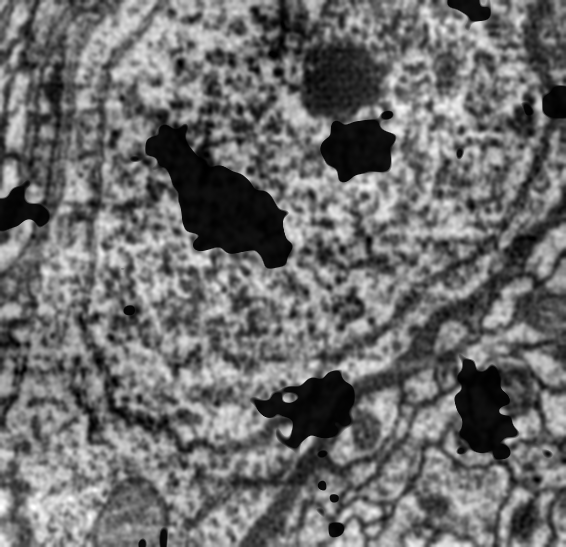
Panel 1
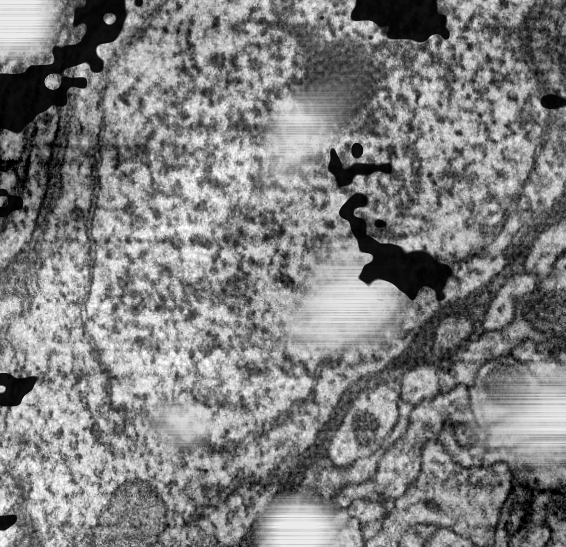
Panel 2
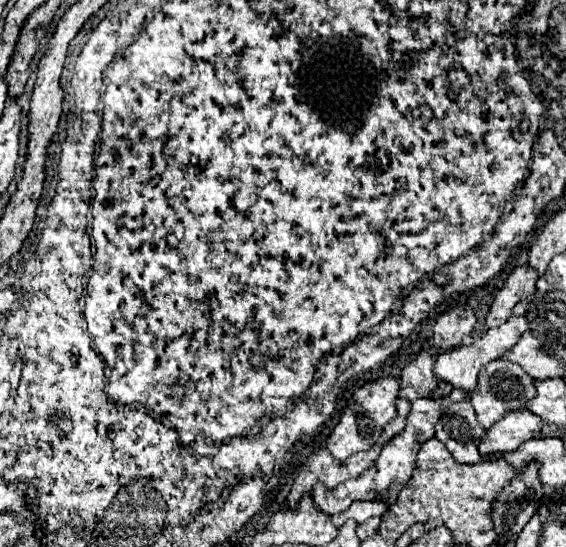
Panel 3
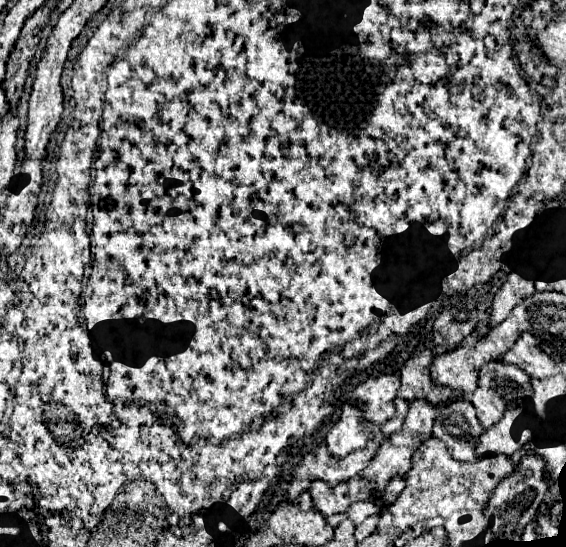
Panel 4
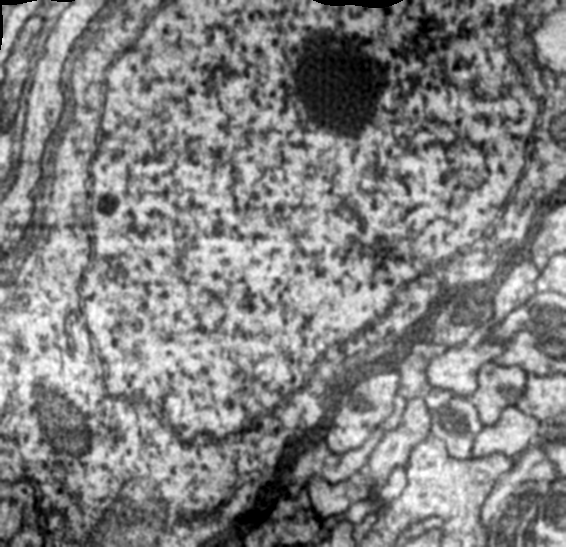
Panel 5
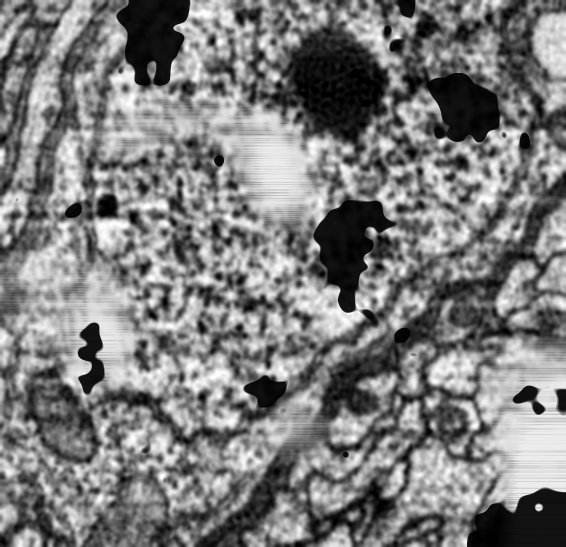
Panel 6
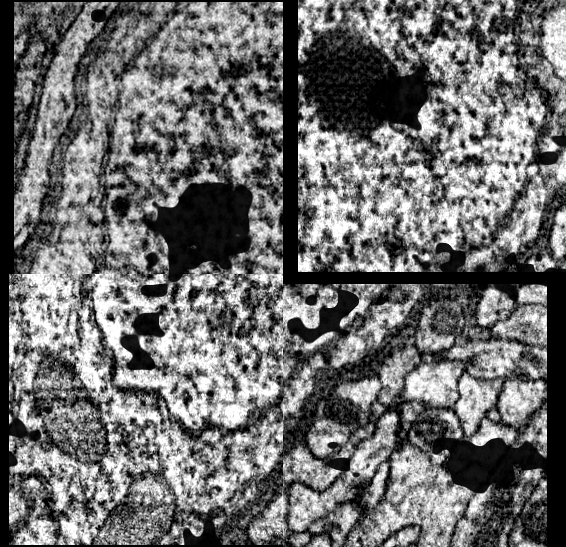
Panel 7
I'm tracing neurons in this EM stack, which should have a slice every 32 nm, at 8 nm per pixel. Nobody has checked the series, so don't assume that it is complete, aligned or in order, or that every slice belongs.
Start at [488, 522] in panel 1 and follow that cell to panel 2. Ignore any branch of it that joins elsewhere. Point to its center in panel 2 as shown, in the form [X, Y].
[469, 500]

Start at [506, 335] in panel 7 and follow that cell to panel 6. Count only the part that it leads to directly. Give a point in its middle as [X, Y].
[551, 315]

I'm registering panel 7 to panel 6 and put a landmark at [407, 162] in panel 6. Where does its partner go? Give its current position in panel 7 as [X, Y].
[421, 160]

